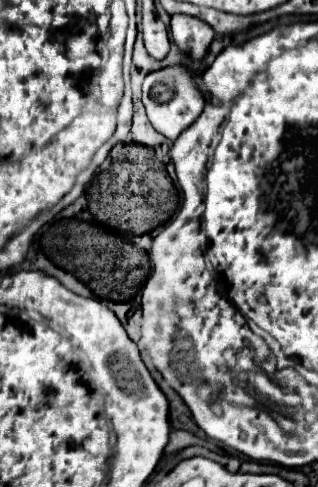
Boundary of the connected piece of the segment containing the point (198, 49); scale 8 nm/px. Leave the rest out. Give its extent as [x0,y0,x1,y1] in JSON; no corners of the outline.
[170,16,214,60]

